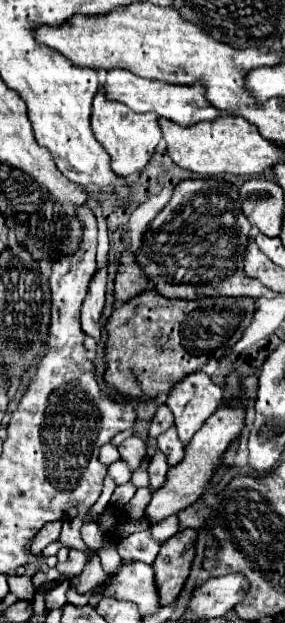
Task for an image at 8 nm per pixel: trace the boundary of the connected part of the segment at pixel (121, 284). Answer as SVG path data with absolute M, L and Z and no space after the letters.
M126 250L120 256L120 268L116 274L116 282L114 282L114 300L116 302L128 302L134 296L142 294L146 290L146 276L140 270L140 266L136 264L134 256Z

